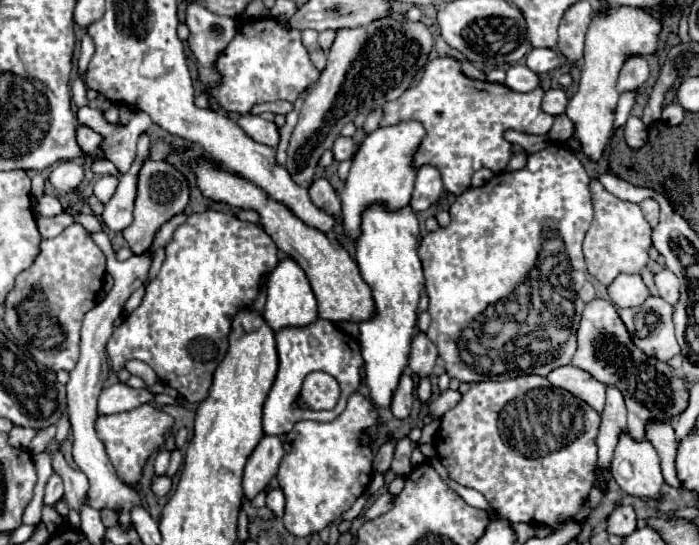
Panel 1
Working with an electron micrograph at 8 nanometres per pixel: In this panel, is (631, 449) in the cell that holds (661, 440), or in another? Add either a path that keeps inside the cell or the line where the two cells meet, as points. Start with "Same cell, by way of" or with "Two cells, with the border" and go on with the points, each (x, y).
Two cells, with the border (645, 439), (648, 439), (652, 443), (652, 446), (654, 446), (654, 448), (656, 449), (656, 452), (658, 452), (665, 483)

